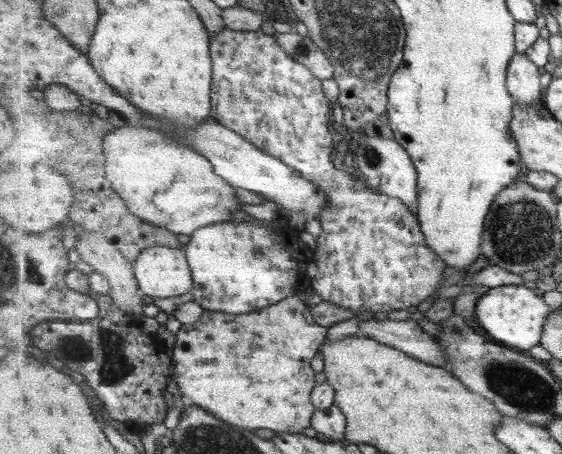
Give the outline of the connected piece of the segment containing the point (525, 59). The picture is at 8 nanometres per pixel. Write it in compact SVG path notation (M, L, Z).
M517 52L512 57L507 75L507 87L515 102L522 106L530 106L544 98L538 64L534 64L526 53Z

